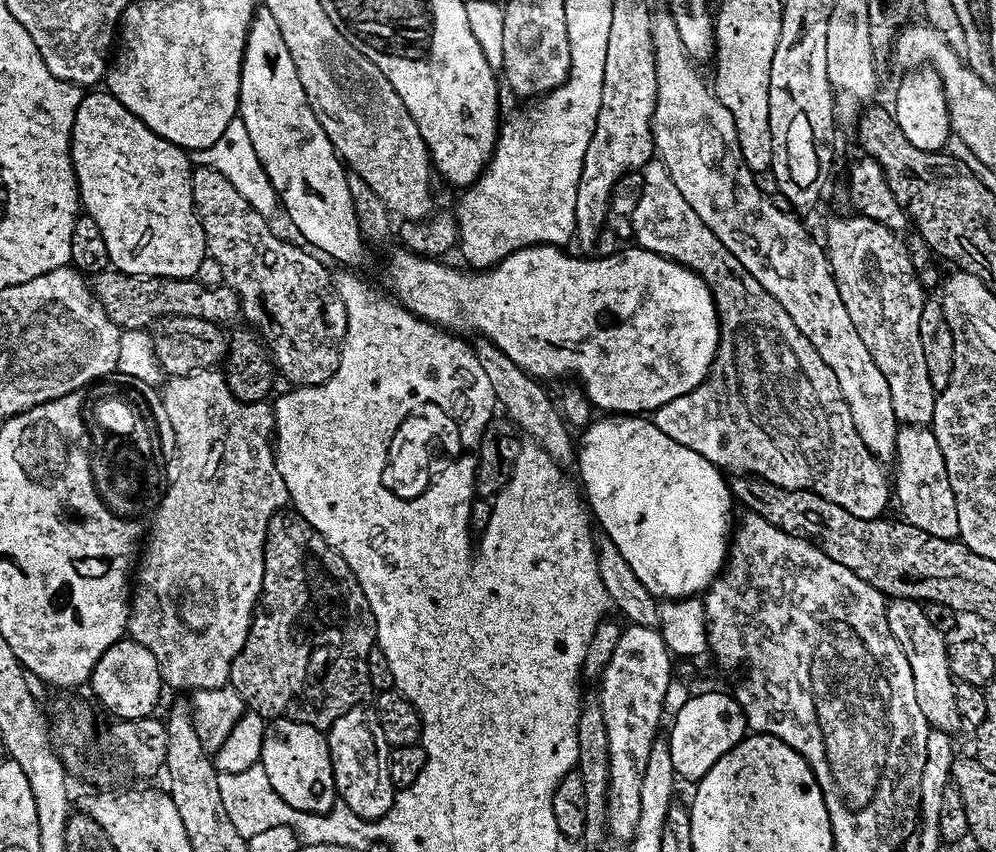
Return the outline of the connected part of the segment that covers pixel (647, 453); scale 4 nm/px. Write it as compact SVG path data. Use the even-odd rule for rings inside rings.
M604 414L599 418L593 419L591 424L583 429L582 435L584 437L581 440L579 437L578 440L580 480L584 483L585 492L583 492L583 495L586 497L587 507L594 517L599 531L601 528L604 531L603 535L606 539L614 542L618 554L622 554L622 558L626 558L626 566L630 566L630 570L634 570L638 582L642 582L642 586L646 586L646 590L650 590L653 596L667 598L668 600L678 600L703 593L708 585L720 575L728 555L730 521L733 519L732 504L734 505L734 497L725 473L706 458L702 458L702 454L690 450L690 446L682 446L682 442L674 442L674 438L666 438L666 434L662 434L662 430L658 430L656 423L647 415Z

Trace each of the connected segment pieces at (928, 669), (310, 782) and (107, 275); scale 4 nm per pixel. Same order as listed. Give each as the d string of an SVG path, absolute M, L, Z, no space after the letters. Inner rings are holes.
M893 599L888 604L888 625L898 642L898 646L902 646L902 650L906 654L906 662L910 662L910 674L914 674L914 694L918 694L918 707L922 709L922 714L933 729L956 734L959 728L962 728L962 721L956 705L957 681L954 679L948 665L949 641L944 640L943 634L936 629L935 622L924 613L924 608L923 603L915 600Z
M273 719L262 738L258 763L266 770L272 789L290 806L303 812L325 813L337 803L328 738L321 729L297 720Z
M113 268L97 273L93 280L93 295L106 310L110 320L123 331L147 329L164 316L196 317L227 324L226 322L241 315L237 292L225 284L207 288L195 278L128 275Z

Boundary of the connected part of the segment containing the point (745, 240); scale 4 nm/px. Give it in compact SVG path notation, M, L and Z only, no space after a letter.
M660 10L652 18L652 34L654 58L657 66L657 102L654 106L652 132L655 144L655 155L666 166L674 186L682 190L682 198L690 202L694 214L710 226L710 230L742 262L742 266L751 276L758 278L762 290L766 290L794 318L794 326L822 354L822 362L834 370L840 383L842 398L850 410L850 418L854 418L854 430L858 430L858 438L874 453L881 464L888 466L896 459L896 433L898 421L894 414L894 402L890 402L890 386L886 386L886 378L882 378L882 370L870 358L870 350L866 350L866 342L858 335L858 326L854 326L850 313L842 303L842 294L838 294L836 280L832 276L832 268L828 265L827 251L821 241L816 240L795 220L791 211L783 212L776 204L771 204L769 197L761 192L756 184L752 169L746 166L742 158L742 150L738 146L738 130L734 126L734 118L726 106L722 106L711 87L704 85L702 77L696 73L697 65L686 54L682 46L682 38L678 38L678 26L674 26L674 18L666 10Z

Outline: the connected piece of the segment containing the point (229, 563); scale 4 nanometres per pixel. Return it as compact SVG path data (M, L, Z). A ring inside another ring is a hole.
M205 370L191 372L185 376L174 376L162 388L162 399L166 418L170 418L170 426L174 430L174 451L176 451L176 473L172 481L167 481L163 489L160 503L151 517L152 529L147 529L146 543L142 548L142 555L138 560L138 567L134 572L134 587L130 592L130 607L128 610L127 635L136 640L154 658L158 658L160 676L169 689L190 688L218 688L227 685L232 679L232 663L242 650L252 625L252 618L256 615L256 605L260 602L262 578L264 577L264 543L268 537L270 518L281 510L289 507L290 501L286 482L282 482L282 474L278 474L276 465L276 449L274 447L274 433L276 430L276 414L271 403L255 400L247 404L242 402L230 390L225 373L220 370Z

